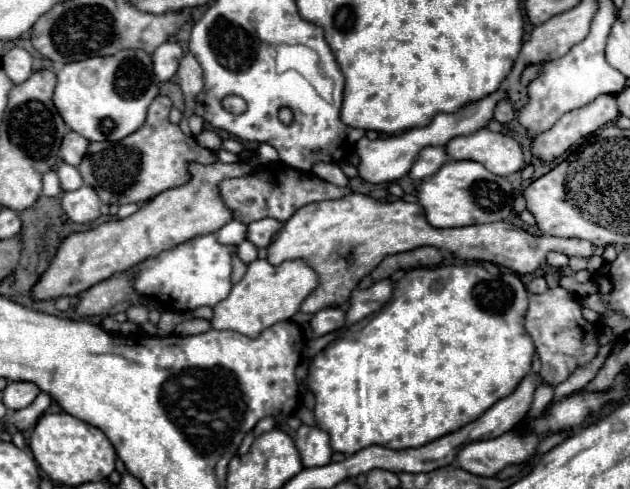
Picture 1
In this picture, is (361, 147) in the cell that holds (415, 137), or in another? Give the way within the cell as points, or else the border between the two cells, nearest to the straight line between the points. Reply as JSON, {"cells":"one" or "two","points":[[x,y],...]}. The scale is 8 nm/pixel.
{"cells":"one","points":[[368,156]]}

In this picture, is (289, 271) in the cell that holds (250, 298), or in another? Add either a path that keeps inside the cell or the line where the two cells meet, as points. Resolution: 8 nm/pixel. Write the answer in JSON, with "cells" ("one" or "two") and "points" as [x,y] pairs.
{"cells":"one","points":[[267,289]]}

